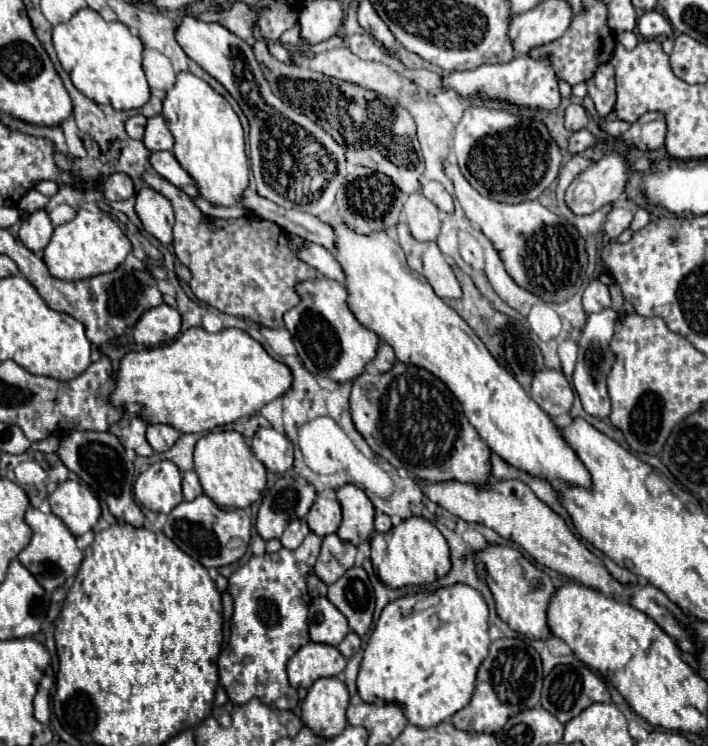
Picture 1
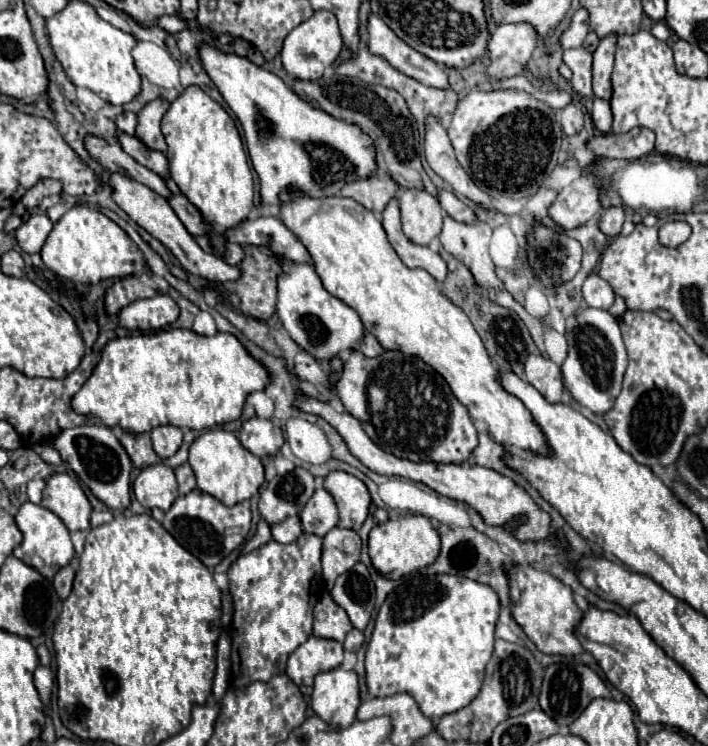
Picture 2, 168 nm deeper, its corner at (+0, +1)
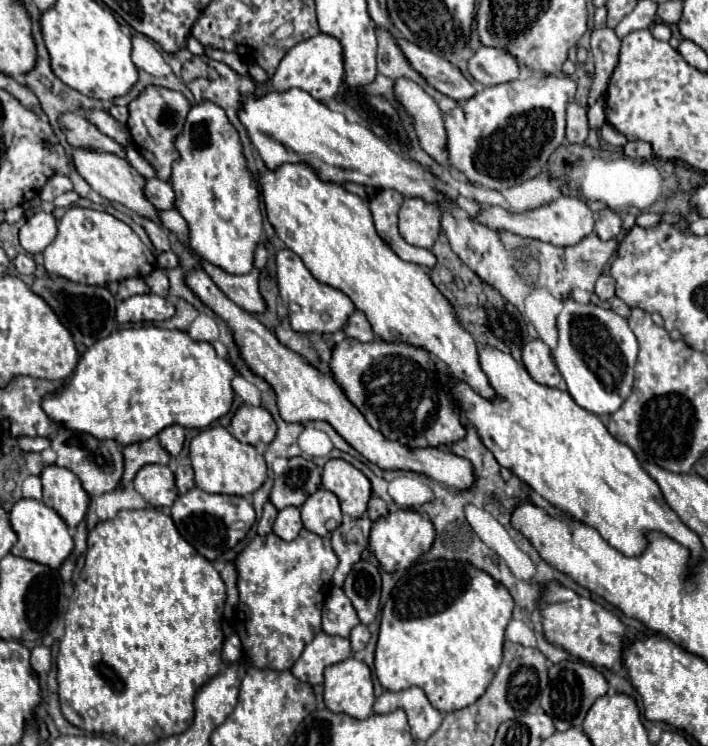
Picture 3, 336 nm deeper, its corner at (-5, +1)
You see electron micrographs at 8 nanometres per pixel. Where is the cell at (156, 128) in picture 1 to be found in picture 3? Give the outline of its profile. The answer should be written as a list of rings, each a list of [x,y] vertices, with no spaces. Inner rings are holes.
[[[146,86],[138,98],[134,98],[128,104],[128,130],[132,136],[134,146],[138,152],[150,162],[150,166],[156,170],[156,178],[168,182],[172,164],[178,160],[178,150],[174,146],[174,140],[184,128],[186,116],[190,112],[190,102],[182,92],[170,90],[170,88],[160,88],[160,86]]]

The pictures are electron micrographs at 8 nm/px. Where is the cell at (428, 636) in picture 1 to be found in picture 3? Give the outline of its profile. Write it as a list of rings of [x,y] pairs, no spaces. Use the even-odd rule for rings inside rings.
[[[470,562],[412,564],[382,608],[374,662],[380,684],[392,692],[420,686],[440,712],[474,704],[486,692],[502,662],[504,630],[512,610],[514,600],[504,584]]]

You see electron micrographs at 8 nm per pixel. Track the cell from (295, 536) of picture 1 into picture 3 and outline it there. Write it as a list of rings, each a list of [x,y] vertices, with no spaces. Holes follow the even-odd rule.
[[[294,506],[282,508],[276,516],[276,522],[274,522],[274,534],[280,536],[282,540],[294,540],[300,530],[302,530],[300,510]]]

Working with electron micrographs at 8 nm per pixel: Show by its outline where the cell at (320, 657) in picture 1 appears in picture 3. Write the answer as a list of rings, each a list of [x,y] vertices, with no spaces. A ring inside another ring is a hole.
[[[318,632],[312,642],[306,644],[304,652],[292,666],[292,674],[308,684],[324,682],[324,668],[352,656],[350,640],[342,636],[330,636],[326,632]]]

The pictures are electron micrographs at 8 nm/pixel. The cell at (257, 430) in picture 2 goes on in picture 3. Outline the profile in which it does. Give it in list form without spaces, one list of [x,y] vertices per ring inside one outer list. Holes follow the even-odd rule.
[[[242,404],[232,416],[232,434],[246,444],[270,444],[276,436],[276,422],[262,406]]]

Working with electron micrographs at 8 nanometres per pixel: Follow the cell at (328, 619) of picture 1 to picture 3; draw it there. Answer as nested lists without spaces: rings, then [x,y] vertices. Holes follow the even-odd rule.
[[[332,588],[322,608],[322,630],[330,636],[350,636],[350,630],[360,624],[358,614],[342,588]]]

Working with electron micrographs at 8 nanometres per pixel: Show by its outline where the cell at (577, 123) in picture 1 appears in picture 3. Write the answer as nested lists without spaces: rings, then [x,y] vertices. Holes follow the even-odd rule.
[[[570,102],[566,110],[566,138],[572,144],[584,144],[588,138],[588,120],[586,120],[586,108]]]

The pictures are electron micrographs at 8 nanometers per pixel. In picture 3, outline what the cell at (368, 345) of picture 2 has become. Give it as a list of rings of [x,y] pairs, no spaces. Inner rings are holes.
[[[354,310],[346,322],[346,326],[342,328],[342,332],[350,338],[356,338],[360,342],[372,342],[374,340],[374,332],[370,322],[366,320],[366,316],[360,310]]]

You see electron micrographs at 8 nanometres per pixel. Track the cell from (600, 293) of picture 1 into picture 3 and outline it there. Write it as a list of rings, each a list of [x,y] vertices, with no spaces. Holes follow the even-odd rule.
[[[602,274],[600,278],[598,278],[598,282],[596,282],[596,294],[600,296],[600,300],[610,300],[612,296],[614,296],[614,280],[612,280],[612,276],[606,276],[606,274]]]

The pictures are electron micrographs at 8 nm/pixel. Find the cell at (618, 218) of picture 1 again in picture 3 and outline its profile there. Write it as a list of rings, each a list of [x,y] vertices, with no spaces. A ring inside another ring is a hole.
[[[604,208],[598,212],[598,220],[596,220],[596,234],[600,240],[610,240],[610,238],[616,238],[622,230],[622,218],[610,210],[610,208]]]

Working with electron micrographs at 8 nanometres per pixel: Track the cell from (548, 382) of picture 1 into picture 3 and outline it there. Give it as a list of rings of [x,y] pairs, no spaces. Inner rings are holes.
[[[534,338],[534,340],[524,344],[524,348],[522,348],[522,362],[524,362],[528,374],[536,382],[540,382],[544,386],[552,386],[554,388],[562,380],[556,364],[552,364],[550,348],[538,338]]]

